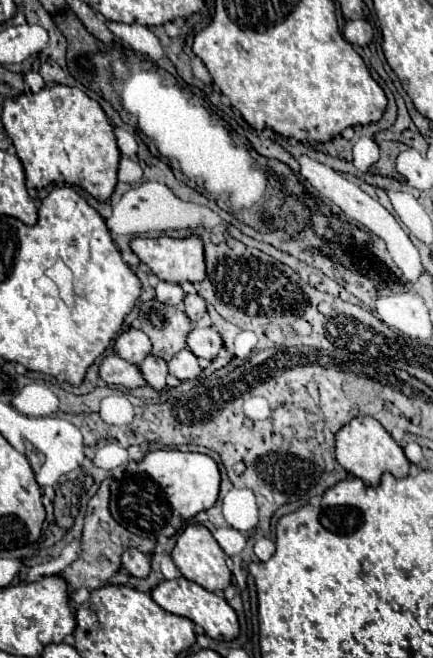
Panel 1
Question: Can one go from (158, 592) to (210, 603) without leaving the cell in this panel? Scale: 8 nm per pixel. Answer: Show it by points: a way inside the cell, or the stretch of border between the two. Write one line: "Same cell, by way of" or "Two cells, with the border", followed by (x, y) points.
Same cell, by way of (169, 604), (180, 595), (211, 602)

